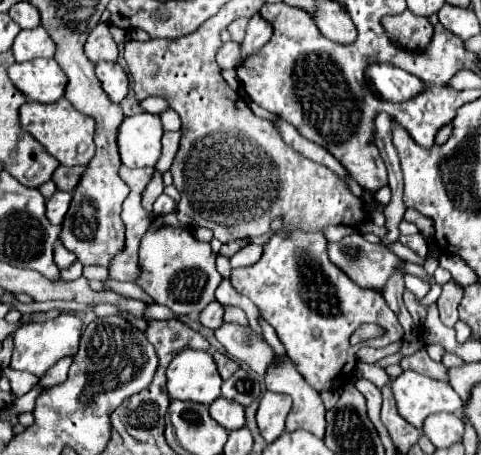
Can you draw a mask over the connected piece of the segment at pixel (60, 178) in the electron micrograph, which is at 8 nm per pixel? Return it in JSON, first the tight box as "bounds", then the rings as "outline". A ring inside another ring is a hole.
{"bounds":[53,165,85,193],"outline":[[[59,165],[53,173],[53,183],[57,185],[57,189],[73,193],[77,183],[81,181],[83,171],[85,171],[85,167],[63,167],[63,165]]]}

